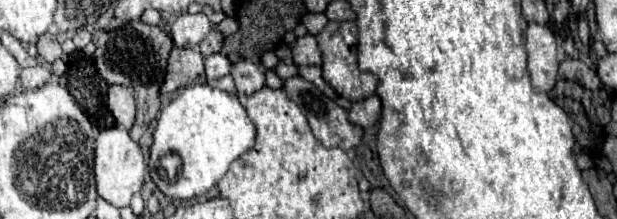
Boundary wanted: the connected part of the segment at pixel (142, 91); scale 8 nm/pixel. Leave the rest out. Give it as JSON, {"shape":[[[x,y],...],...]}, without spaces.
{"shape":[[[132,20],[110,32],[102,32],[98,38],[94,60],[96,60],[96,68],[100,76],[108,84],[132,84],[134,88],[138,114],[136,114],[134,126],[130,128],[130,136],[136,142],[140,140],[140,136],[146,132],[146,128],[150,126],[150,122],[156,118],[160,110],[158,90],[162,84],[162,74],[166,70],[166,60],[170,50],[172,50],[172,38],[166,36],[158,26],[148,26],[140,20]]]}

